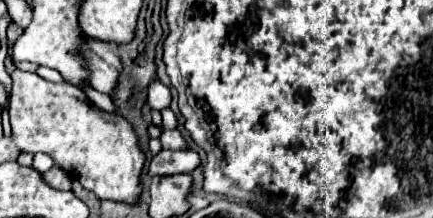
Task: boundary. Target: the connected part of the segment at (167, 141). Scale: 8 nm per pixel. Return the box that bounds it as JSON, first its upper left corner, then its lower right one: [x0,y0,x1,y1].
[162,129,188,151]

